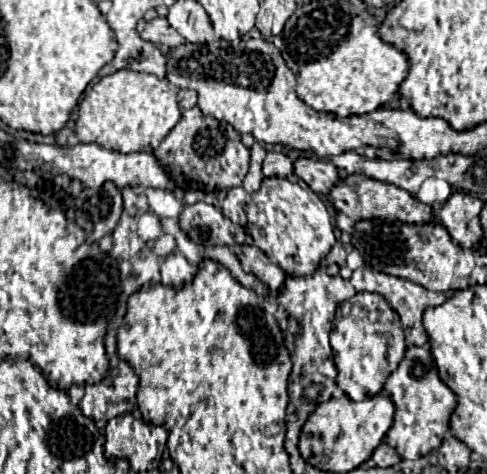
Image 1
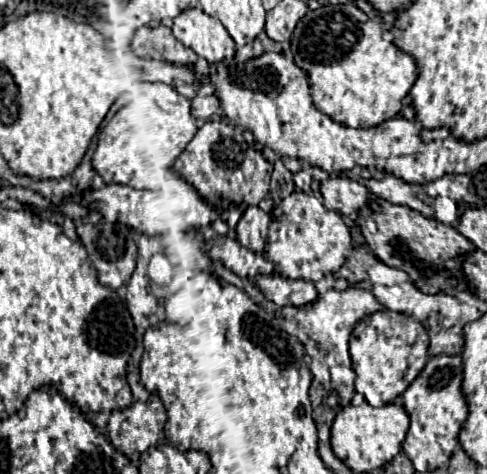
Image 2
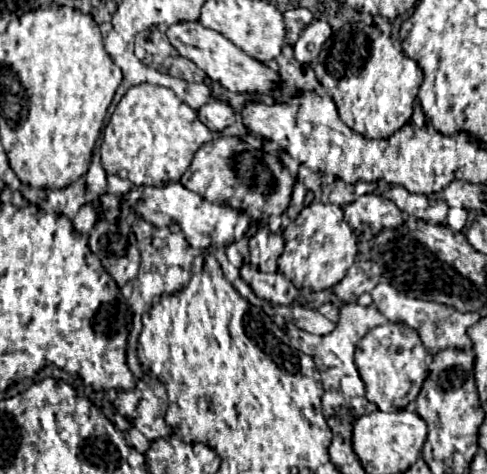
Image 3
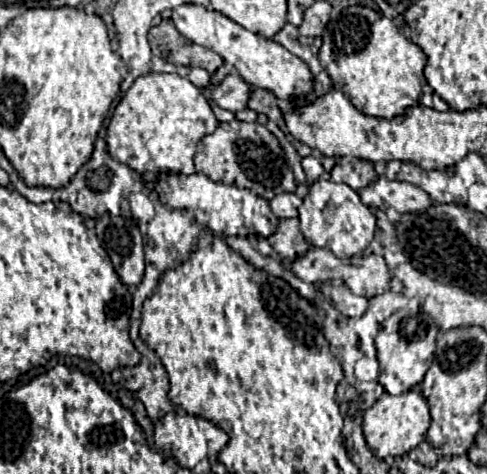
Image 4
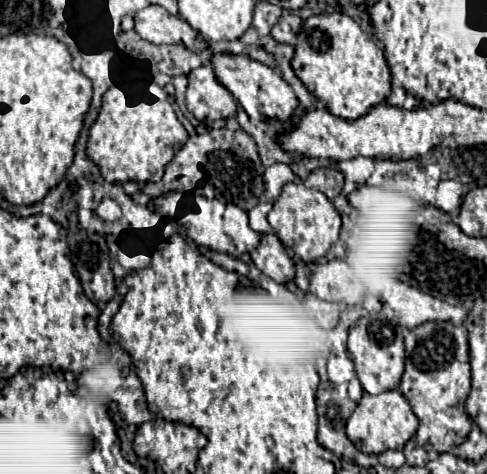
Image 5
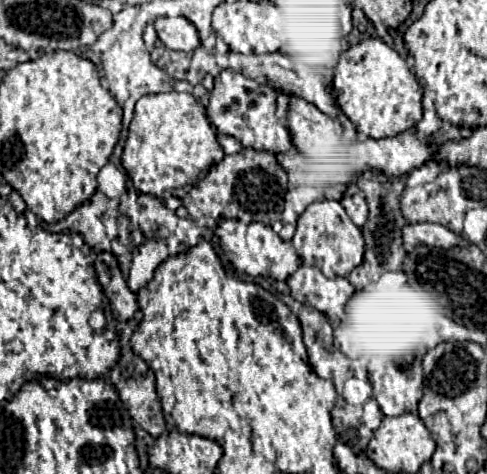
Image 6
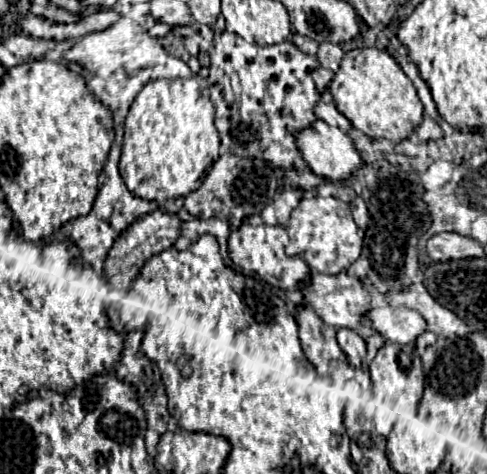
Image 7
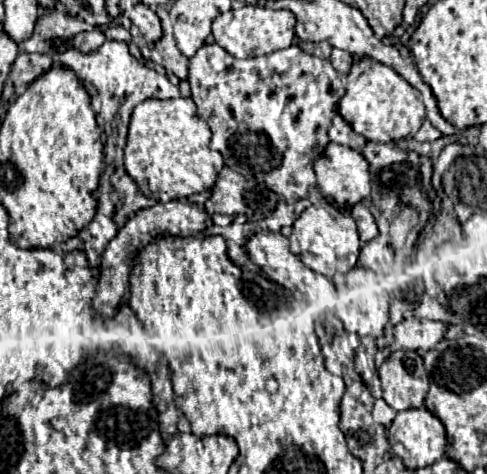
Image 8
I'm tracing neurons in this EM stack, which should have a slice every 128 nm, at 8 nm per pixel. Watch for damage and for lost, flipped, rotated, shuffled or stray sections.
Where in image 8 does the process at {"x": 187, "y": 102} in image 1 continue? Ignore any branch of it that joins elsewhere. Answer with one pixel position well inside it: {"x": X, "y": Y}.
{"x": 270, "y": 118}

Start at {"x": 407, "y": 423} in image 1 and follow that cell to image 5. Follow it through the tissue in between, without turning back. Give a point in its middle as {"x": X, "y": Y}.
{"x": 438, "y": 376}

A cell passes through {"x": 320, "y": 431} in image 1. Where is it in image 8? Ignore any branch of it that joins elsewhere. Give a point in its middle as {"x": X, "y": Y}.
{"x": 418, "y": 436}

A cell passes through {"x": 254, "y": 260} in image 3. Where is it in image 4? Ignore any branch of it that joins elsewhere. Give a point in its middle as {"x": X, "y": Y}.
{"x": 289, "y": 243}

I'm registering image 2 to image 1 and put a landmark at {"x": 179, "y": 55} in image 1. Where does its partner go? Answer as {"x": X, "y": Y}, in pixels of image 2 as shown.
{"x": 184, "y": 64}

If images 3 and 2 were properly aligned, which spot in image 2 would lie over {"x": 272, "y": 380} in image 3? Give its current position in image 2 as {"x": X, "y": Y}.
{"x": 265, "y": 372}

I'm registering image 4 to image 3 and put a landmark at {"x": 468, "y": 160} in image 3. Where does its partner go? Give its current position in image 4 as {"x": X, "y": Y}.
{"x": 479, "y": 134}

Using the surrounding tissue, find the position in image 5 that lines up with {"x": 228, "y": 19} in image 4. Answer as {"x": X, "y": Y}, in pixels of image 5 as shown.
{"x": 192, "y": 22}

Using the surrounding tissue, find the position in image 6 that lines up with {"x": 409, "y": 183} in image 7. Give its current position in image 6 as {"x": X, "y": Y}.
{"x": 409, "y": 179}

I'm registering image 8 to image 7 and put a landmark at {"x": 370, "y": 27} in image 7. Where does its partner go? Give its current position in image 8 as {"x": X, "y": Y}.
{"x": 374, "y": 32}

